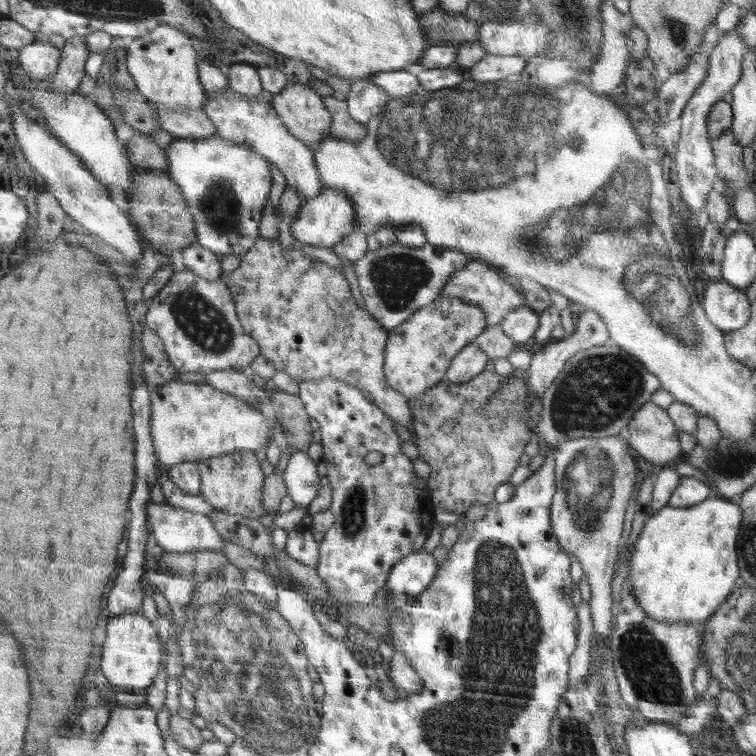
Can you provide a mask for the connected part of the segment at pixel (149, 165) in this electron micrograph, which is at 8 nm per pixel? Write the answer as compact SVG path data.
M135 131L127 144L130 157L138 166L145 170L159 169L168 173L168 168L170 168L168 151L156 144L154 139Z

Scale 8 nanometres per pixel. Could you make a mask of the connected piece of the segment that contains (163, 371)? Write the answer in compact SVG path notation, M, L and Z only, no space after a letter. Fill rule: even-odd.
M146 328L143 342L147 359L144 368L150 383L159 386L178 381L180 371L171 362L162 336L156 330Z

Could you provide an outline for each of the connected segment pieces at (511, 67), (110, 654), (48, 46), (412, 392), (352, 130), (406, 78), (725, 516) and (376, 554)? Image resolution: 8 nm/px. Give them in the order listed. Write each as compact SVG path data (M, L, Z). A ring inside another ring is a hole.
M486 55L480 62L472 66L470 79L476 82L492 82L492 80L502 80L506 76L514 76L521 72L528 62L522 62L522 57L518 55Z
M143 613L111 616L103 646L101 669L112 689L148 694L148 688L156 682L156 676L165 668L165 658L164 645L160 641L160 630L152 619Z
M38 40L34 44L19 50L20 67L24 67L30 77L37 80L48 80L60 70L63 60L63 49L54 46L49 40Z
M440 296L407 323L390 330L383 368L387 383L409 400L424 395L445 378L455 357L486 331L486 325L487 317L476 305L456 296Z
M323 93L323 103L332 115L331 136L346 142L361 141L367 133L366 125L356 122L346 108L347 103L333 93Z
M398 70L396 72L378 72L374 76L368 76L369 80L388 93L391 99L404 99L408 96L418 95L421 90L421 83L415 74L408 70Z
M712 496L691 507L678 508L668 504L645 522L634 544L626 584L646 615L660 621L682 621L701 626L719 610L740 576L736 564L736 538L742 512L738 499Z
M326 377L320 380L299 381L298 395L300 396L300 400L303 401L308 414L320 423L319 431L322 439L321 444L325 454L323 460L327 464L327 478L330 482L330 486L333 488L329 509L334 515L334 524L328 532L325 532L324 539L320 543L321 560L315 569L318 571L318 575L320 575L322 581L326 583L328 598L335 602L335 606L338 606L338 604L346 606L348 603L366 606L366 604L380 599L381 595L384 593L384 588L386 587L387 579L391 574L392 569L396 568L396 565L400 564L401 560L408 555L416 552L416 550L422 549L424 540L428 538L428 534L430 534L430 530L432 530L432 518L418 518L418 516L428 514L428 508L430 508L430 506L428 506L428 500L426 500L428 490L424 490L426 484L414 474L412 460L410 460L406 454L402 454L402 440L400 440L400 436L396 434L396 430L394 430L394 426L392 426L392 420L382 412L379 405L368 399L368 396L364 396L365 393L360 391L358 387L354 387L354 385L346 383L346 381L336 379L336 377ZM370 452L380 452L382 460L380 460L378 464L366 464L364 456L370 454Z

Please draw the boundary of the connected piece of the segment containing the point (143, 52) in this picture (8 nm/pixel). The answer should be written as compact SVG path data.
M164 23L146 36L135 39L129 46L127 66L139 91L166 108L176 110L203 110L209 93L200 78L202 54L196 52L188 33Z

